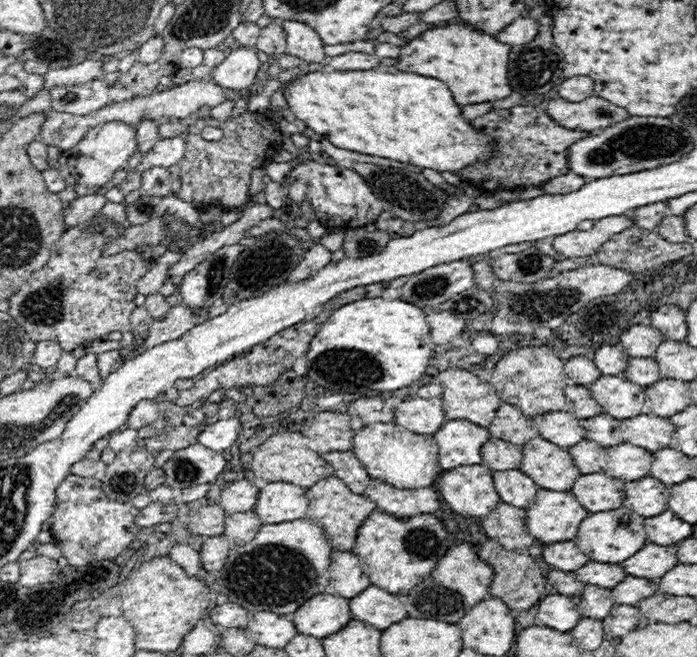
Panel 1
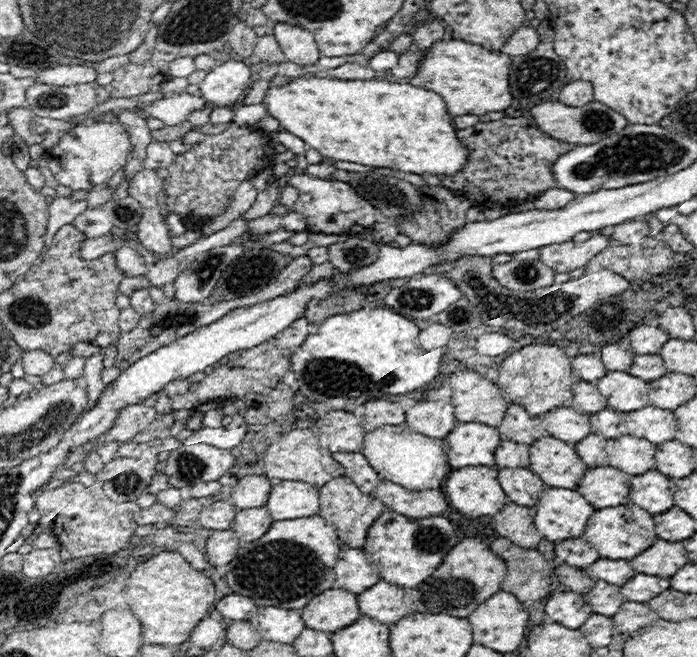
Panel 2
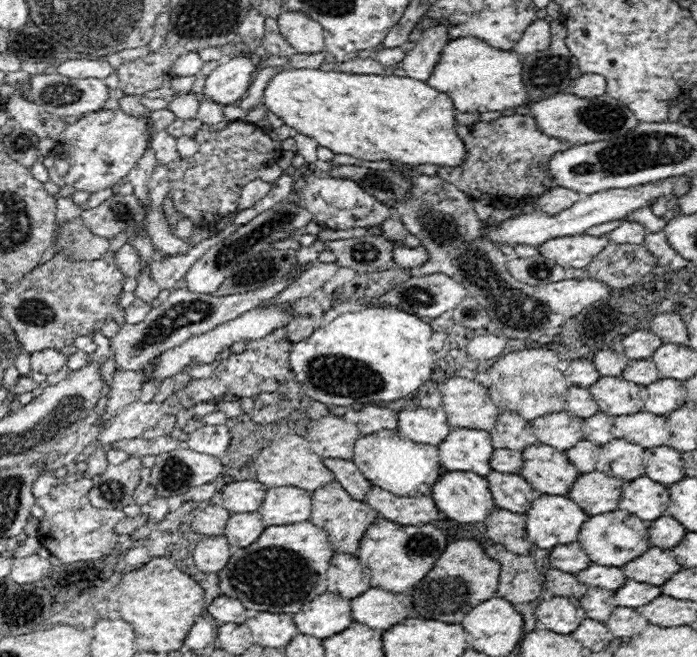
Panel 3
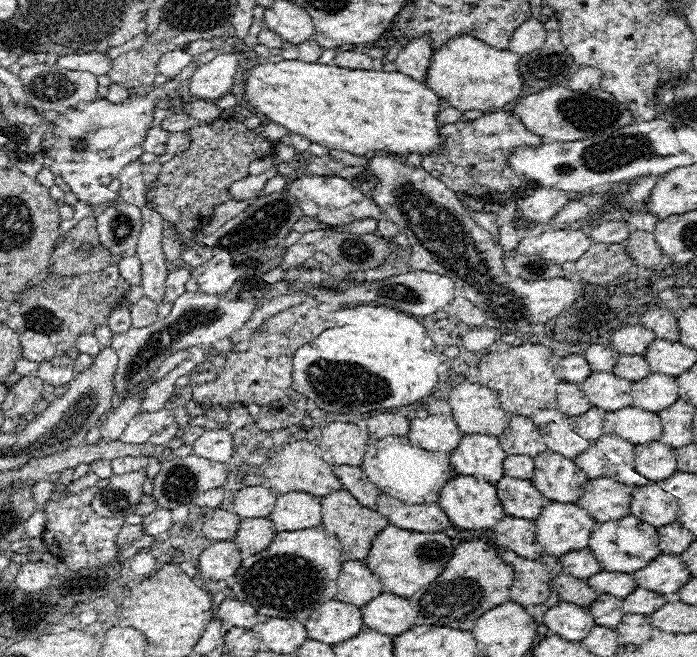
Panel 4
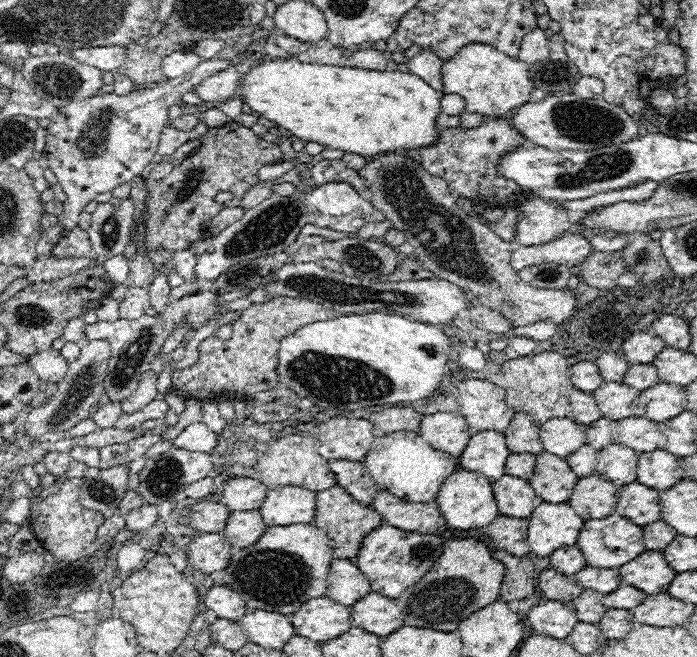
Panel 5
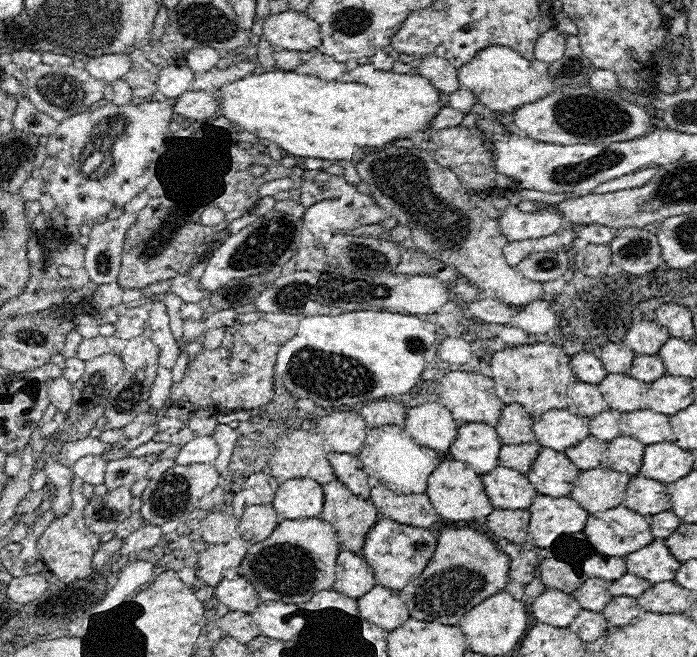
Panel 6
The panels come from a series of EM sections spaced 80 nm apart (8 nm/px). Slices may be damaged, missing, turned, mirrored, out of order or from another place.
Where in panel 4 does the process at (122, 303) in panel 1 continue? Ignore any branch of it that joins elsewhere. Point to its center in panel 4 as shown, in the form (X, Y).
(49, 319)

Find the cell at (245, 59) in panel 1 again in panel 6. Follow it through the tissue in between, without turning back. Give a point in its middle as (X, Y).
(193, 106)

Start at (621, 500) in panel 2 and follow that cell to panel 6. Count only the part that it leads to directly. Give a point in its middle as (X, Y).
(600, 490)

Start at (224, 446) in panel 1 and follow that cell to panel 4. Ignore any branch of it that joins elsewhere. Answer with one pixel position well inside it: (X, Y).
(214, 445)

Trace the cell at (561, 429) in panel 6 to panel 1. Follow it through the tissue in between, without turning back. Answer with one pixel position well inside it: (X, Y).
(563, 428)

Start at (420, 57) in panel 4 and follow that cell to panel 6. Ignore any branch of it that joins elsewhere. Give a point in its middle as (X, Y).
(442, 74)

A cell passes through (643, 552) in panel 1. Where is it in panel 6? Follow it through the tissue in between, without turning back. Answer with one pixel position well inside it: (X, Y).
(654, 562)

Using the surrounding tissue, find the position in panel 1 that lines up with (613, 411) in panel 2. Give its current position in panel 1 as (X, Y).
(609, 419)

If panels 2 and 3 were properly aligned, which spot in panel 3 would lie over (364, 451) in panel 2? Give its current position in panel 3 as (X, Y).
(355, 456)

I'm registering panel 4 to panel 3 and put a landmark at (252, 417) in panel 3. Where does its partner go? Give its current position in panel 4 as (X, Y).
(261, 422)

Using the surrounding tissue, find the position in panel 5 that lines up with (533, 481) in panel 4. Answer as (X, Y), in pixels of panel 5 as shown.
(529, 478)

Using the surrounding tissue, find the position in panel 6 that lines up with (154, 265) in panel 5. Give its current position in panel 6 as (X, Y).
(153, 284)

